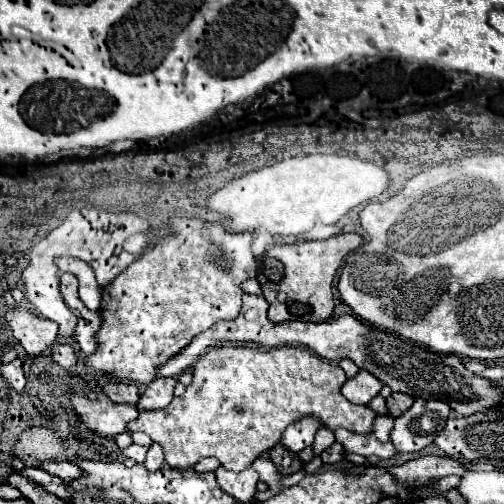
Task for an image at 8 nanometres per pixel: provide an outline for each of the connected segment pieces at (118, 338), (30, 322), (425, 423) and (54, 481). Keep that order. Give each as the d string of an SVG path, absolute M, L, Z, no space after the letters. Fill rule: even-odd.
M172 215L162 221L162 227L136 233L124 241L124 251L136 255L132 265L120 273L112 285L102 289L100 311L112 311L112 315L100 315L102 325L96 333L96 351L84 357L84 365L96 371L108 373L114 379L128 379L148 385L156 379L158 369L172 359L202 331L210 329L218 321L232 321L238 317L242 307L244 291L240 285L248 279L248 269L256 265L252 245L252 233L230 233L222 223L208 223L196 217ZM148 235L156 235L152 249L146 251L150 243Z
M20 307L6 311L6 321L14 331L14 339L20 341L28 355L40 355L54 345L58 333L56 323L40 319L34 313Z
M416 399L414 405L396 417L390 441L400 453L420 451L444 429L450 417L450 405L444 401Z
M24 467L20 473L22 473L26 479L34 481L34 483L36 483L38 487L42 487L44 491L54 493L54 495L58 495L58 497L62 497L62 499L68 499L64 481L58 479L56 475L50 475L50 473L46 473L44 469L38 469L38 467Z

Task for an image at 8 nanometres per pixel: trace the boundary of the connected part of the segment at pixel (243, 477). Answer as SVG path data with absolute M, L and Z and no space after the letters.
M220 467L220 469L216 469L216 479L218 479L218 485L240 503L250 503L256 495L258 473L252 467L240 471L240 473Z

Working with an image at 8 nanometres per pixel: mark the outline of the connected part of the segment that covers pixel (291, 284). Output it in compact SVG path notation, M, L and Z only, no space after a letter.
M340 233L336 237L330 237L330 239L324 239L324 241L312 241L312 249L298 249L298 243L286 243L286 245L276 245L274 249L274 255L284 263L284 281L280 281L278 285L270 283L264 275L258 275L258 283L264 291L264 297L266 301L270 303L270 309L268 309L268 317L274 321L274 323L282 323L282 321L314 321L314 323L322 323L326 321L330 315L332 315L332 309L334 309L334 295L332 295L332 281L334 281L334 275L338 271L338 267L341 266L343 258L350 252L356 250L356 247L362 243L362 237L360 235L354 235L354 233Z

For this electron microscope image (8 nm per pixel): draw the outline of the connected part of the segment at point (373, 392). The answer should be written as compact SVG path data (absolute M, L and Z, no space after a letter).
M360 371L356 377L348 379L342 385L342 395L350 401L350 403L368 403L370 399L374 399L380 389L382 389L382 381L376 379L372 373L368 371Z

